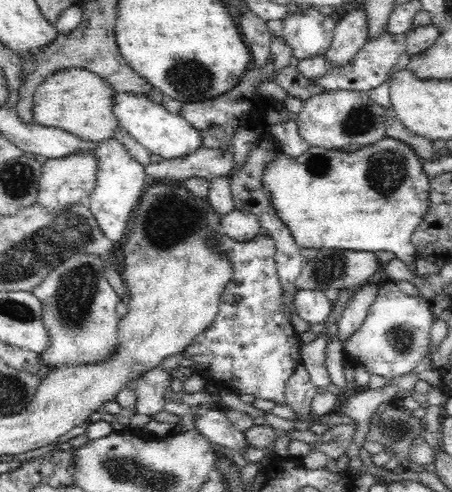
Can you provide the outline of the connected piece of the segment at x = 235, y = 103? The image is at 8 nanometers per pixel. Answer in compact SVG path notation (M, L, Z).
M272 37L269 59L262 66L250 65L241 79L231 91L211 99L209 102L182 103L180 114L203 136L203 147L218 149L218 151L232 151L233 133L237 127L256 130L260 135L266 133L265 111L273 106L265 96L259 93L259 85L265 81L275 79L275 73L281 71L291 63L293 52L285 43L284 38Z

